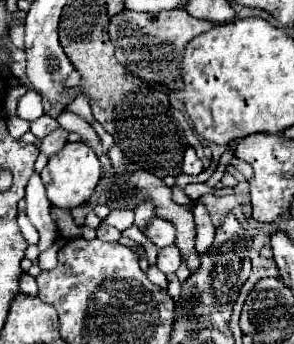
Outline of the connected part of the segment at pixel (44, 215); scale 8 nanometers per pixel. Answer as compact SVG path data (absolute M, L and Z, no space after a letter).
M34 172L26 186L26 212L34 228L40 232L39 253L48 250L54 244L56 234L58 234L58 226L50 216L50 208L52 204L46 198L46 190L40 180L40 174Z

